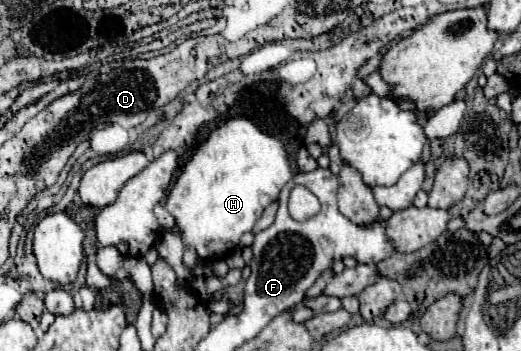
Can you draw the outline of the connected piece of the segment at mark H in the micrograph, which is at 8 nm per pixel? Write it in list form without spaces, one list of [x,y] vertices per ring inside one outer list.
[[[232,118],[222,126],[218,126],[216,130],[212,130],[210,136],[192,154],[192,158],[182,168],[176,184],[168,194],[166,210],[176,218],[186,248],[194,248],[198,256],[204,260],[218,260],[230,254],[230,250],[238,246],[244,232],[250,232],[254,228],[264,208],[278,198],[280,190],[290,178],[292,178],[292,168],[284,144],[254,126],[248,118]]]

